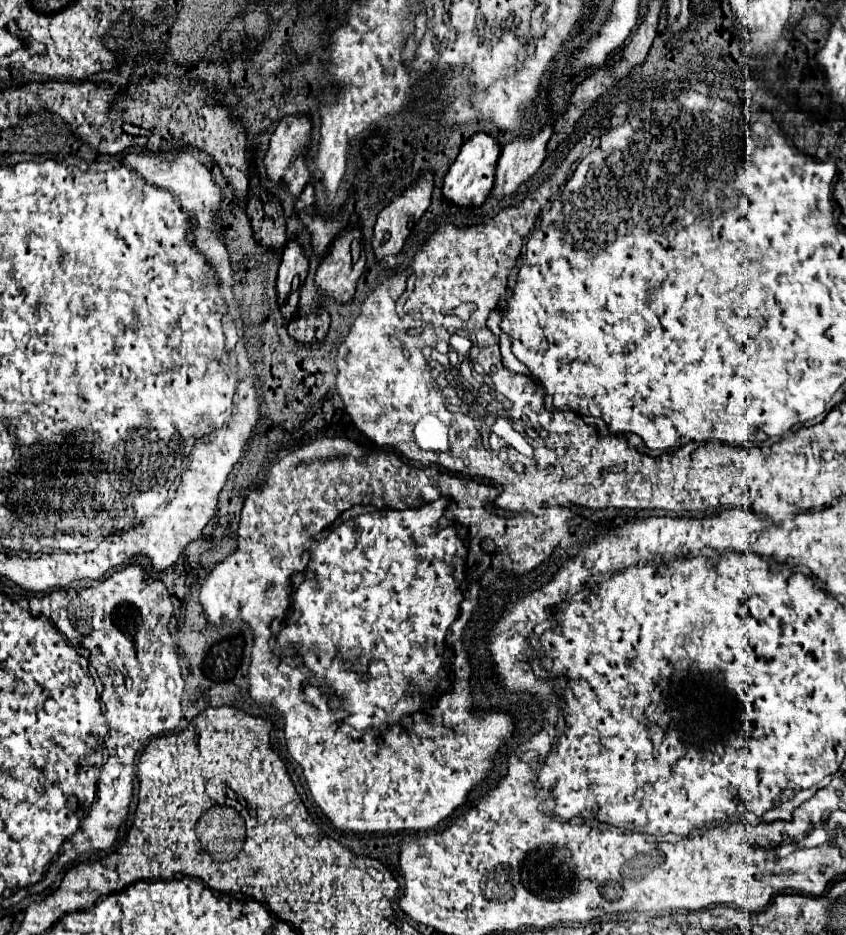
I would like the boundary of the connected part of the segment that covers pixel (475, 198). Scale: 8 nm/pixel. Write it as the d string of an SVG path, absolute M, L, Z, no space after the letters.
M485 132L473 134L461 146L461 152L459 152L455 164L449 168L449 172L445 176L445 186L443 186L445 198L459 206L481 206L493 188L495 166L497 166L499 154L501 154L501 146L497 144L497 140L493 136L489 136Z

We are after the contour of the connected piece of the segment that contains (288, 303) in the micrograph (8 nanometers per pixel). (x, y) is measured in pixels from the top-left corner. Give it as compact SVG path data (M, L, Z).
M289 240L283 250L279 278L277 278L277 292L279 292L279 308L283 316L289 320L297 312L299 302L299 284L307 278L309 272L309 256L303 252L297 240Z

